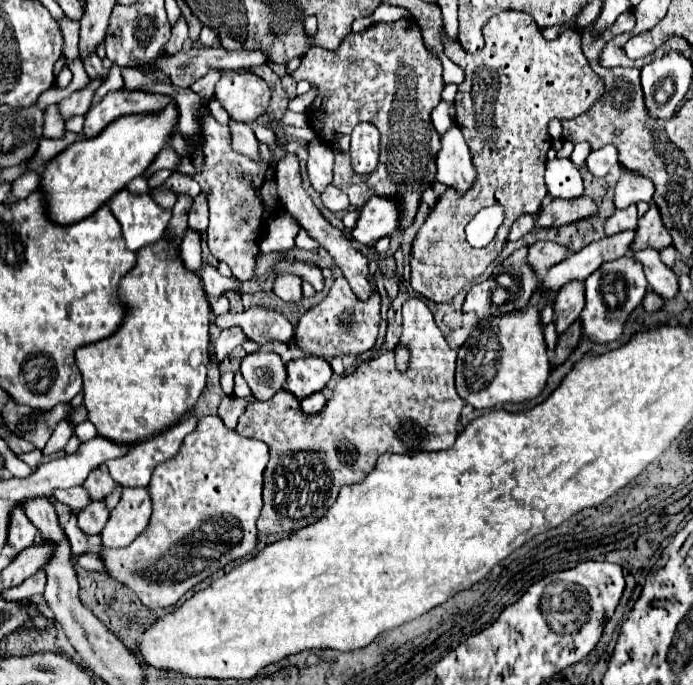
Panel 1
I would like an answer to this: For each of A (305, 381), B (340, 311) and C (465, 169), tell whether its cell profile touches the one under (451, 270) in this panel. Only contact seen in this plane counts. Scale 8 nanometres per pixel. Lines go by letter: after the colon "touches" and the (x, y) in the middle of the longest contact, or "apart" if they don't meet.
A: apart
B: apart
C: touches (472, 163)

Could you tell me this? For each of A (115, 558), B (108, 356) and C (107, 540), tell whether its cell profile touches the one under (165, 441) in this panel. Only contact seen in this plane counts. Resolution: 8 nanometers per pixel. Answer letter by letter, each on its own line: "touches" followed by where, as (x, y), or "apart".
A: touches (173, 455)
B: touches (160, 434)
C: touches (135, 487)

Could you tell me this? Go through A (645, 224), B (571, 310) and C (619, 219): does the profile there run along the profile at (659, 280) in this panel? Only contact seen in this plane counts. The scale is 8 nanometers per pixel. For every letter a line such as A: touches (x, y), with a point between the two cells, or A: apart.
A: touches (645, 249)
B: apart
C: apart

